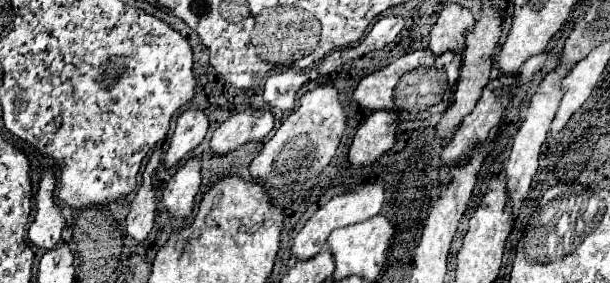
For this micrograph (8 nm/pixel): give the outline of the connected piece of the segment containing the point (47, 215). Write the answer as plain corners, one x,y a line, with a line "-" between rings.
49,170
45,172
39,184
39,190
35,194
37,212
35,212
33,224
27,230
29,240
43,250
55,248
55,244
61,238
61,228
65,224
65,218
61,216
57,204
53,202
53,190
55,190
55,176

